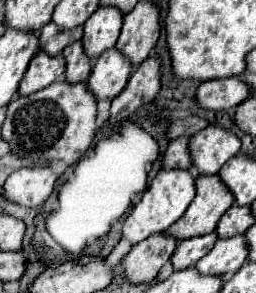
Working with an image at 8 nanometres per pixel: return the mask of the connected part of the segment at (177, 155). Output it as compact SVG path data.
M177 138L171 140L165 156L163 156L163 168L189 168L191 160L189 160L189 152L187 152L187 138Z

